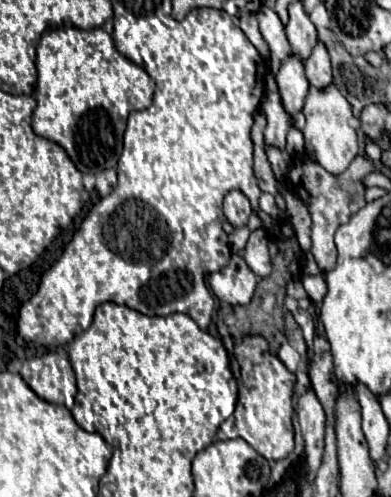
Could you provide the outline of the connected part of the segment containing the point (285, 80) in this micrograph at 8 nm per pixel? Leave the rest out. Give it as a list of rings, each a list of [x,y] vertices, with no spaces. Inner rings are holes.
[[[289,54],[279,72],[277,72],[277,86],[283,98],[283,106],[289,112],[291,120],[293,116],[303,108],[303,100],[309,90],[309,82],[305,76],[305,64],[297,54]]]

